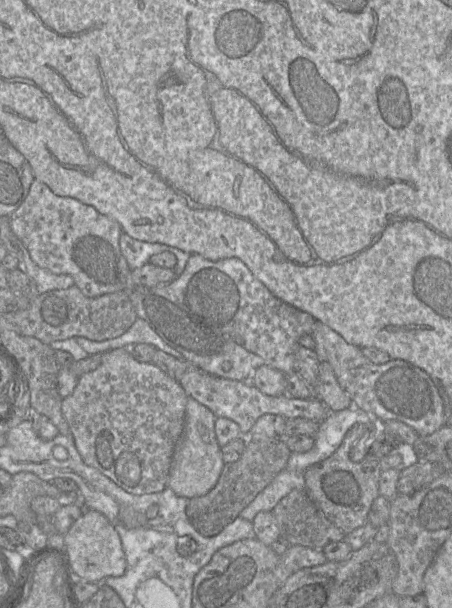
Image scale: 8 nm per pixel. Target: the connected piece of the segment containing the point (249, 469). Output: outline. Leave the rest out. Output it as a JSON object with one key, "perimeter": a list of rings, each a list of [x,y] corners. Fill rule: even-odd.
{"perimeter":[[[285,438],[248,440],[241,457],[224,464],[216,485],[207,494],[189,498],[187,515],[192,527],[204,536],[219,534],[286,467],[290,455]]]}

